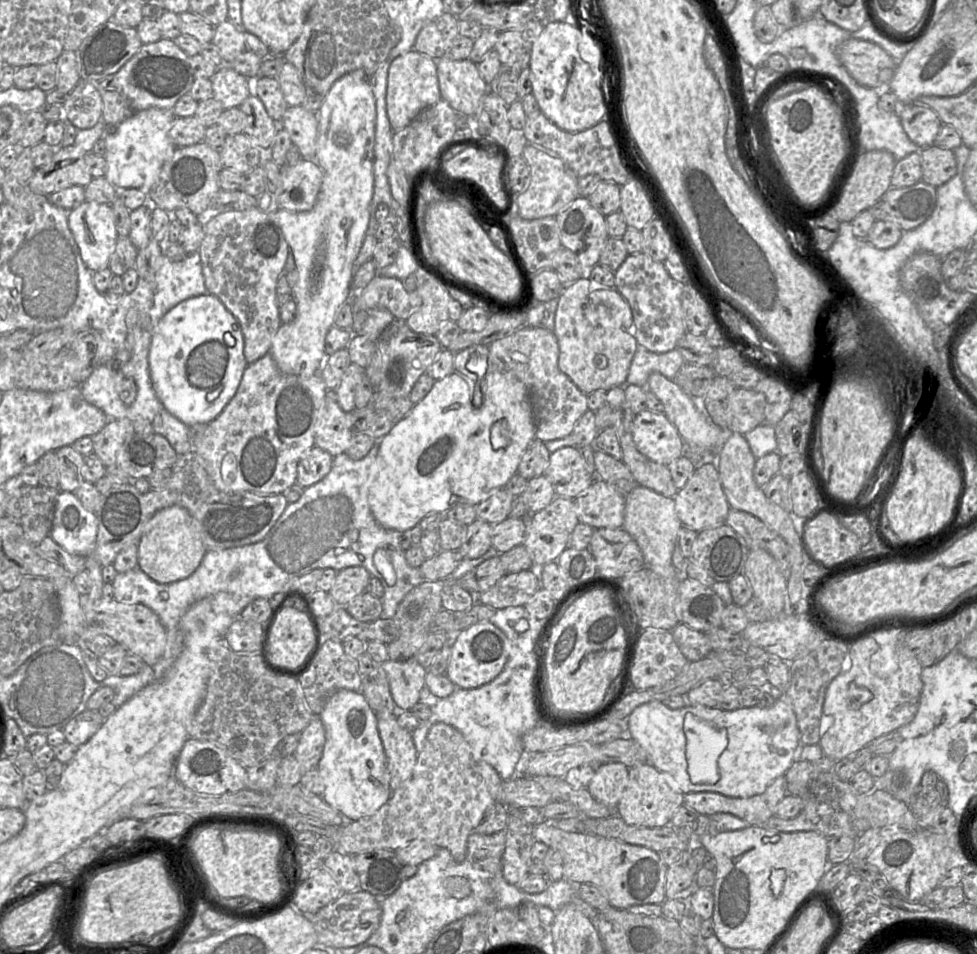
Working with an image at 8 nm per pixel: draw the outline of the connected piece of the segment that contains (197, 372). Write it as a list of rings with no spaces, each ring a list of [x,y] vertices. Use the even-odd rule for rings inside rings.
[[[206,292],[181,301],[161,318],[151,337],[148,363],[157,398],[170,414],[187,426],[210,423],[222,412],[238,389],[248,365],[243,350],[241,327],[218,297]]]

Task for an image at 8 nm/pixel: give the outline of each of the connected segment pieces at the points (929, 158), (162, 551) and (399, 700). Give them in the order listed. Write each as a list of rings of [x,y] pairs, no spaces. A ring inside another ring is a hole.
[[[930,146],[921,149],[922,181],[935,188],[945,184],[957,172],[954,150]]]
[[[174,505],[156,512],[146,523],[138,540],[138,567],[158,583],[173,583],[189,577],[199,567],[205,553],[191,515]]]
[[[414,658],[381,663],[389,683],[392,699],[399,711],[410,711],[419,702],[428,669]]]

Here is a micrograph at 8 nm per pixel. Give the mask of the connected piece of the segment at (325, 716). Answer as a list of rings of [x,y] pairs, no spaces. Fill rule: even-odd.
[[[346,689],[333,693],[318,716],[325,730],[325,744],[317,764],[324,785],[323,800],[345,820],[357,821],[374,815],[391,797],[390,776],[377,727],[377,717],[360,691]]]

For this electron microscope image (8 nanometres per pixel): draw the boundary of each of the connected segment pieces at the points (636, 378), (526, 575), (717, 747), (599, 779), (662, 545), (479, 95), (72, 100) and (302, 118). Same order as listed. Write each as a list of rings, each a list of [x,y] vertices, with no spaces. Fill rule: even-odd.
[[[638,346],[628,371],[626,383],[646,387],[652,373],[660,373],[668,379],[674,379],[683,364],[684,360],[676,349],[665,353],[654,353],[643,346]]]
[[[532,570],[507,573],[490,589],[476,595],[476,601],[494,609],[525,606],[539,589],[539,579]]]
[[[687,713],[683,721],[686,737],[687,771],[693,784],[713,784],[719,781],[718,760],[727,748],[724,729]]]
[[[622,763],[598,765],[587,786],[594,799],[614,810],[626,788],[629,768]]]
[[[636,485],[625,495],[625,513],[622,526],[640,547],[644,565],[667,578],[676,577],[672,555],[677,548],[677,536],[682,523],[675,511],[673,498],[665,497],[649,488]]]
[[[446,56],[436,61],[441,99],[458,112],[475,117],[481,99],[489,92],[477,64],[470,59],[452,60]]]
[[[81,80],[62,105],[63,120],[77,129],[88,129],[102,120],[103,102],[94,83]]]
[[[302,106],[288,107],[281,121],[301,157],[313,158],[318,135],[318,114]]]

